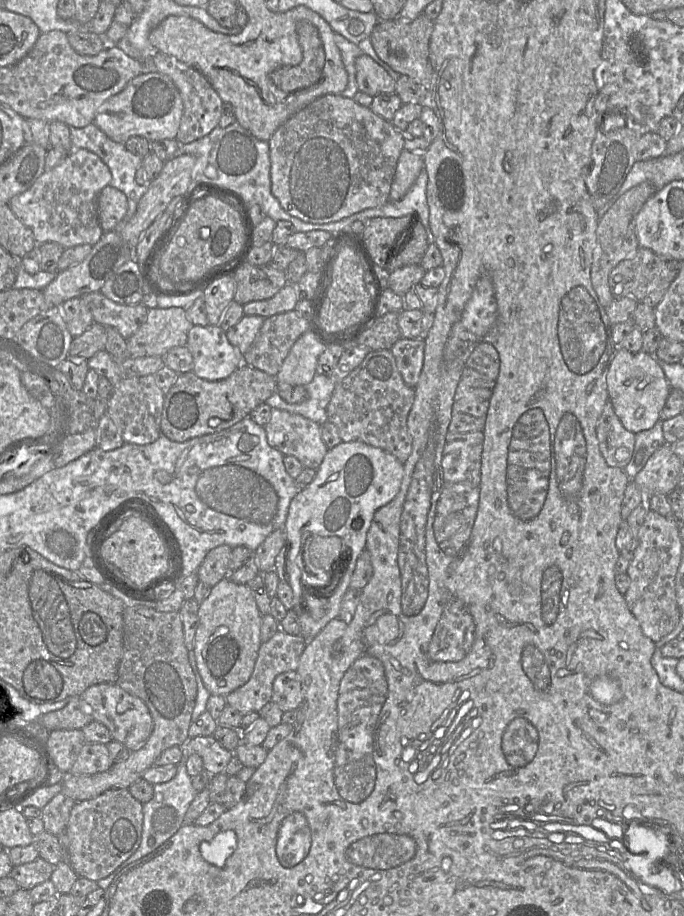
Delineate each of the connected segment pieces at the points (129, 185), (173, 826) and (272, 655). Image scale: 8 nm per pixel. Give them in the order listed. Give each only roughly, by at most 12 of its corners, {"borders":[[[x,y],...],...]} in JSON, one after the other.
{"borders":[[[93,122],[69,127],[73,149],[95,153],[110,185],[128,198],[130,218],[147,185],[135,174],[141,157]],[[185,759],[143,804],[140,845],[124,863],[146,856],[185,824],[198,794]],[[282,630],[262,642],[251,677],[225,697],[243,715],[272,700],[307,641]]]}

